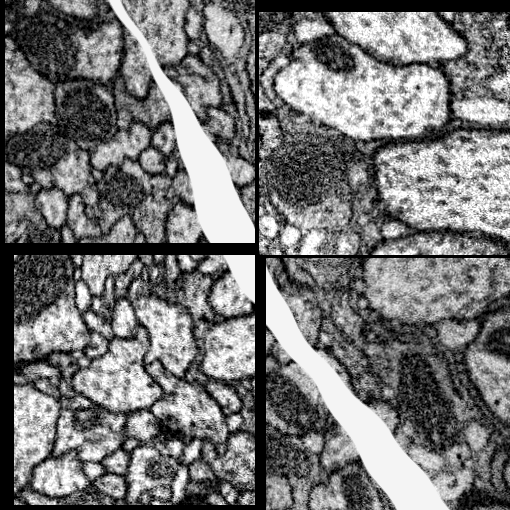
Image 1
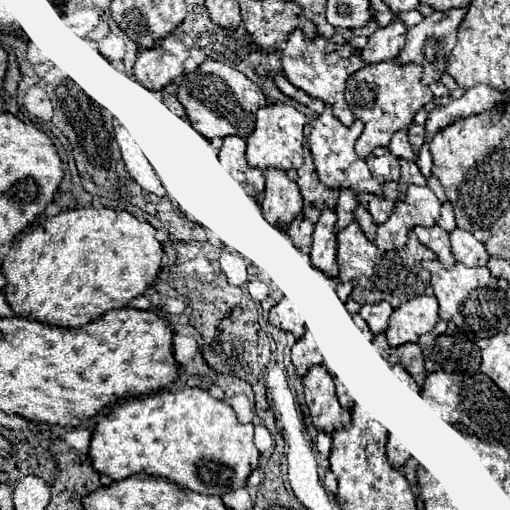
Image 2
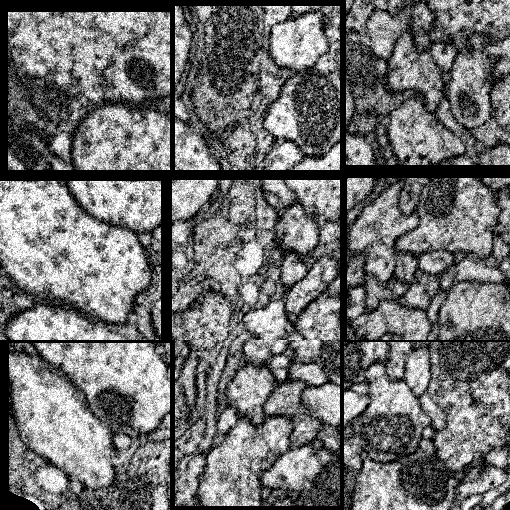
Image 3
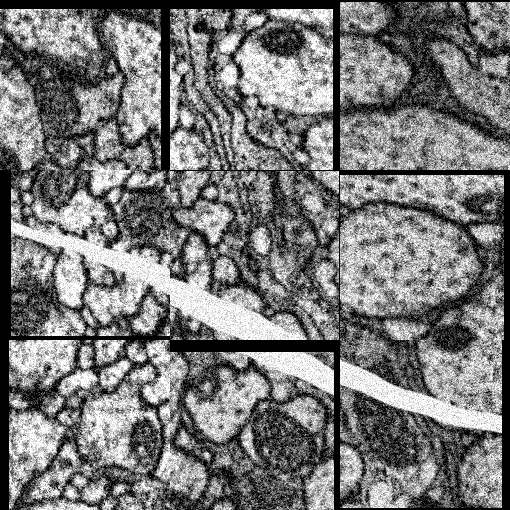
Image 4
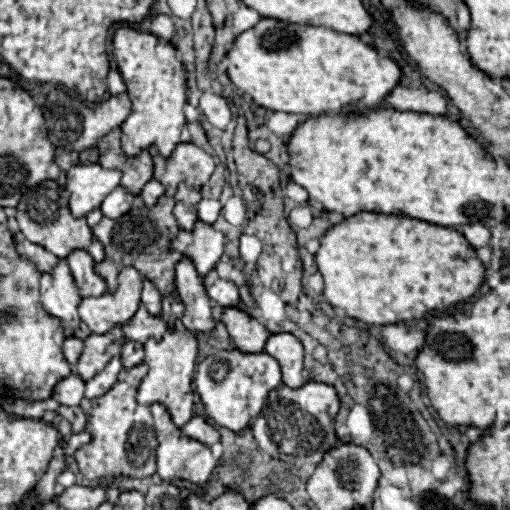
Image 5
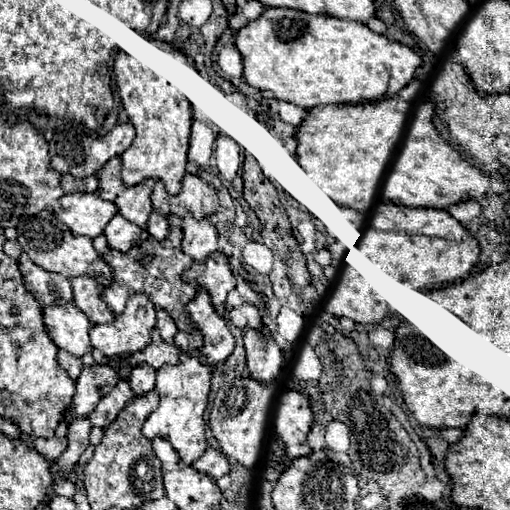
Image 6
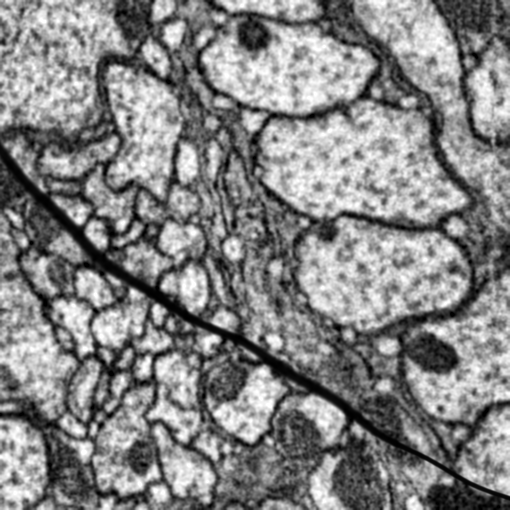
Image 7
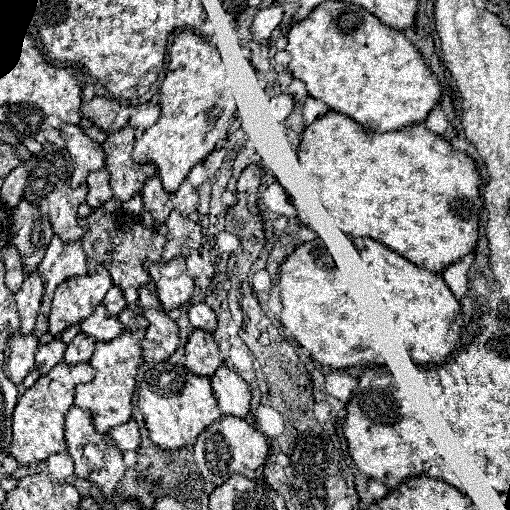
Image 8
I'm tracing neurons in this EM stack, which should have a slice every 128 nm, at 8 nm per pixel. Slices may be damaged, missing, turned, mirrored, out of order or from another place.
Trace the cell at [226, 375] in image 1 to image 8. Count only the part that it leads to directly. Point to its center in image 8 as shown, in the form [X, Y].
[178, 403]

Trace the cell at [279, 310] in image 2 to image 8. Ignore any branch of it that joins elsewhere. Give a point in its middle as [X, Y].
[175, 286]

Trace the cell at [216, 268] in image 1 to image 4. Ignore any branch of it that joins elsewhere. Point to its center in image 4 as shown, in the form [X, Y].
[226, 272]

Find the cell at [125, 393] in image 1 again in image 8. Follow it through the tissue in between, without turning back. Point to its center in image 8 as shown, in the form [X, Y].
[38, 424]

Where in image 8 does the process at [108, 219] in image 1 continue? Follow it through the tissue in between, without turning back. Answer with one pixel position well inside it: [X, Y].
[120, 244]

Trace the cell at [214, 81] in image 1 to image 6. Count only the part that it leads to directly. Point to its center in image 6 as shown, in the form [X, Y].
[200, 198]

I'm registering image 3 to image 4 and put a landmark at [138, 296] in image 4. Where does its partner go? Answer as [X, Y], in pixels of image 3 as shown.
[384, 301]

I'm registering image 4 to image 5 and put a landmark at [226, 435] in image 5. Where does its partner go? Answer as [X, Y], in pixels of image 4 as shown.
[215, 460]

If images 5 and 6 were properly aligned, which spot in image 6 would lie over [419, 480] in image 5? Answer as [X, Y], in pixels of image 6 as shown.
[398, 487]

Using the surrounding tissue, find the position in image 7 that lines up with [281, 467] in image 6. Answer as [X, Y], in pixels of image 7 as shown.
[320, 448]

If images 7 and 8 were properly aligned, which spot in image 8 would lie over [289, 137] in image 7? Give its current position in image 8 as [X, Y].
[344, 146]

